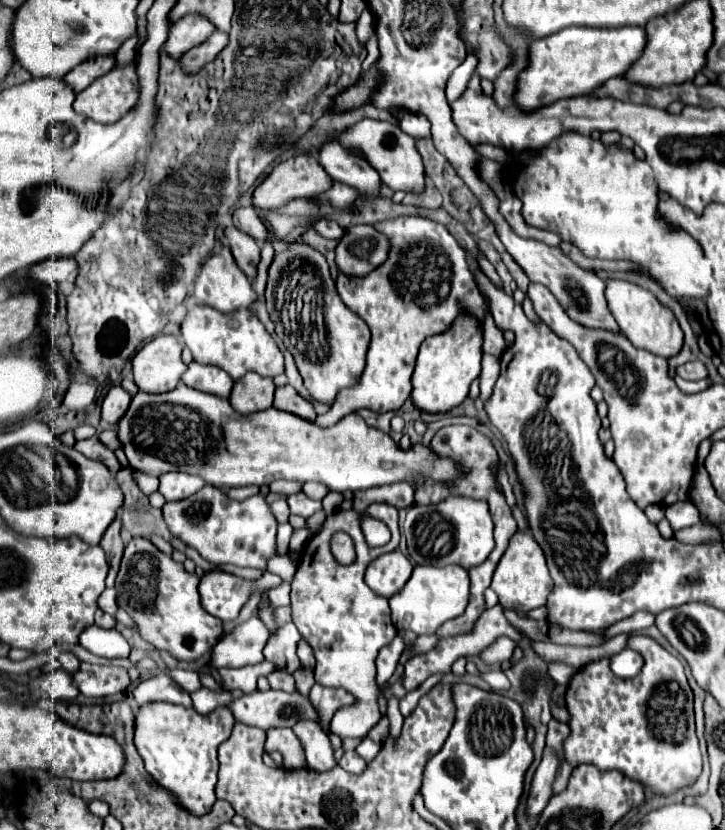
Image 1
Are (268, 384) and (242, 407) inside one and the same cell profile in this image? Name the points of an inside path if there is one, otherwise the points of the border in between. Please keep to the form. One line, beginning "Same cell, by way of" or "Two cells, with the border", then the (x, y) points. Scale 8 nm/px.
Same cell, by way of (249, 394)

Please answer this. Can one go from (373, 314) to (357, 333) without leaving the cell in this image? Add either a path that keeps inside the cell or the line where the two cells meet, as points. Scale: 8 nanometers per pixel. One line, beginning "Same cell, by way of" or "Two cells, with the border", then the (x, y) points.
Two cells, with the border (363, 373), (366, 368), (366, 357), (371, 341), (370, 328), (362, 317), (353, 314), (353, 311), (350, 311), (344, 305), (344, 302), (338, 295)

